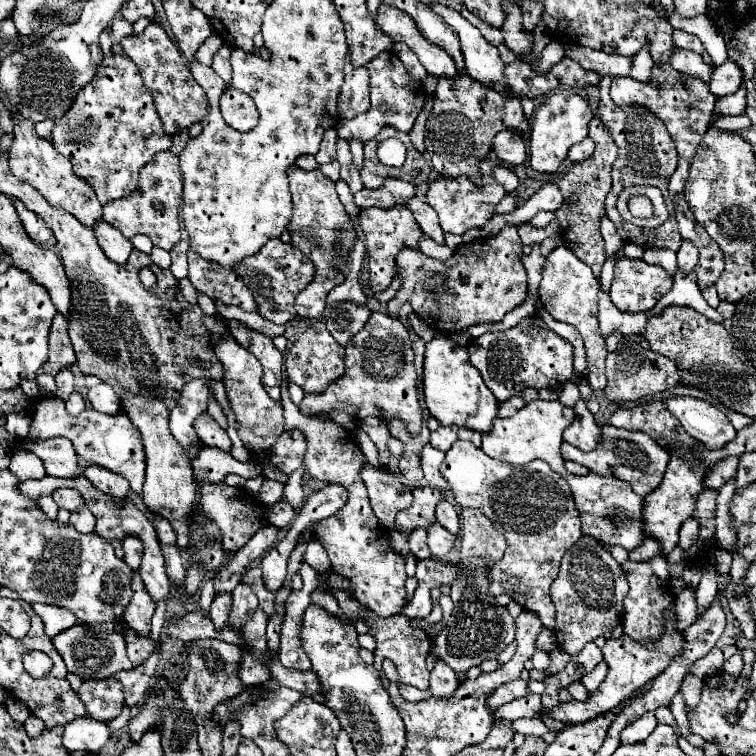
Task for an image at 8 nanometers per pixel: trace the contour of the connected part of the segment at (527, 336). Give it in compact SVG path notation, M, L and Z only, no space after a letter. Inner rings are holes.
M528 316L518 322L518 326L504 332L486 332L468 344L470 362L476 366L494 392L498 402L508 400L512 394L524 388L542 386L562 386L572 378L572 344L554 334L538 316Z

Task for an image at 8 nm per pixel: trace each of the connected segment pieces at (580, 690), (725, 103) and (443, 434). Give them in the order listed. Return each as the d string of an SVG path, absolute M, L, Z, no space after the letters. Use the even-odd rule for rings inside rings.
M575 681L570 683L567 686L567 690L575 700L588 701L589 699L590 694L586 690L586 688L582 685L581 681Z
M742 82L740 88L738 88L734 94L720 96L720 98L716 100L716 106L714 106L714 114L712 114L712 118L744 114L744 110L746 110L746 84Z
M440 426L436 432L430 434L430 444L442 452L450 450L450 446L456 442L456 426Z

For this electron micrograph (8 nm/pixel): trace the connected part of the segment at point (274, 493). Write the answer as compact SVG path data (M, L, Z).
M264 480L260 492L258 492L258 498L262 502L278 502L284 494L284 484L278 482L278 480Z

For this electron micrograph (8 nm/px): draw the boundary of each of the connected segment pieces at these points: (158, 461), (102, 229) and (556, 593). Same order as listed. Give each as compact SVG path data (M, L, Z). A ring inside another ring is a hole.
M130 390L122 394L122 408L124 414L134 422L134 426L142 434L142 444L146 450L146 482L144 482L144 504L148 510L162 514L168 518L178 532L178 546L188 546L188 514L192 512L194 502L194 474L190 466L190 458L184 450L180 450L180 444L172 438L168 430L168 406L164 398L144 398Z
M100 220L100 224L94 228L94 232L96 232L100 248L112 262L122 264L128 260L128 256L132 252L132 244L128 238L124 238L120 232L116 232L116 228L112 228L104 220Z
M586 534L566 550L560 574L552 582L550 596L556 606L556 640L558 646L568 654L578 654L586 642L610 632L622 622L622 600L628 594L628 578L622 566L612 558L610 546L588 538Z

